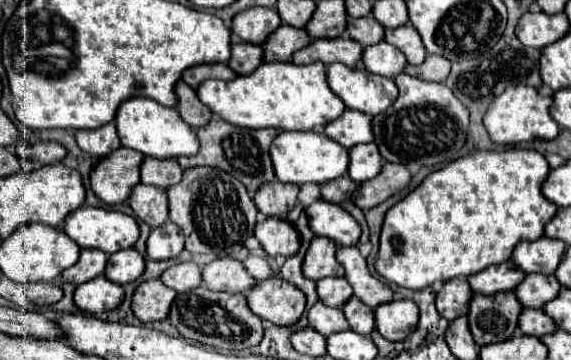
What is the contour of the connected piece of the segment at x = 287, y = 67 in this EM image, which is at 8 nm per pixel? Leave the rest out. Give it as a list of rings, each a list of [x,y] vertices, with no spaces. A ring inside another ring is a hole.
[[[262,62],[252,74],[236,76],[234,80],[204,80],[196,88],[198,98],[222,120],[242,128],[276,128],[276,130],[322,130],[324,124],[336,120],[344,110],[344,102],[326,84],[326,66],[312,62],[296,66],[292,62]]]

